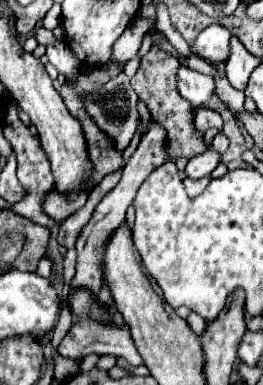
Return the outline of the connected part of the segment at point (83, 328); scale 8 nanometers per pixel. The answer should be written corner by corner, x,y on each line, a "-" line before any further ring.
92,319
75,321
57,351
65,357
85,357
91,353
99,353
125,357
131,365
143,363
127,327
109,329
102,321

